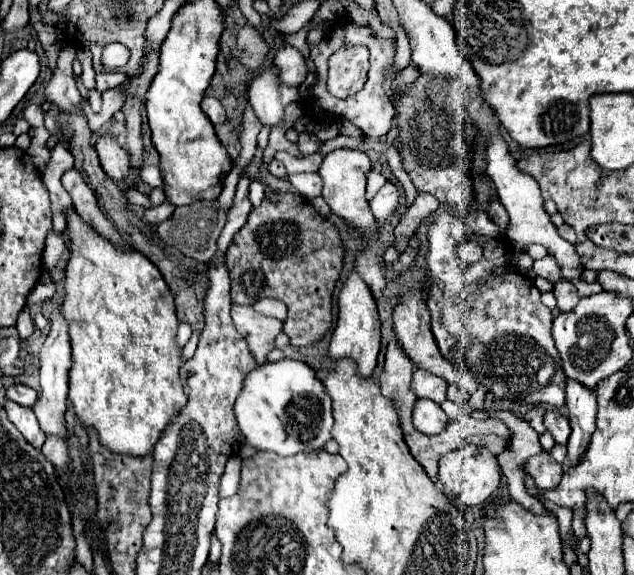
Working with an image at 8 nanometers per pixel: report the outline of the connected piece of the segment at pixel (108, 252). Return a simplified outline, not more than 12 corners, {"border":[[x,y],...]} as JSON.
{"border":[[68,210],[68,400],[150,456],[186,404],[172,292]]}

